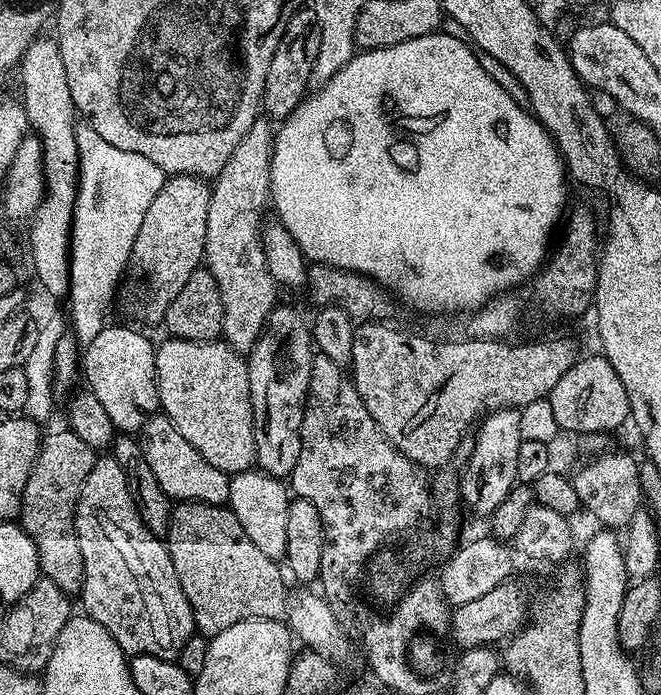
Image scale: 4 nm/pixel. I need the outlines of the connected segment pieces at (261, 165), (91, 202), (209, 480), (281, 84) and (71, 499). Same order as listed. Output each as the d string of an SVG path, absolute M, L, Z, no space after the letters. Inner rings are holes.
M257 119L254 126L238 142L238 150L230 154L230 162L214 178L212 197L206 214L206 246L203 263L218 282L222 298L222 339L234 351L247 354L264 333L264 323L277 307L278 285L266 266L262 225L264 211L269 211L272 199L270 166L272 165L273 129L269 121Z
M80 122L75 127L79 185L72 212L66 308L69 313L76 308L70 314L70 324L76 327L76 343L87 346L106 327L104 315L124 276L123 268L129 267L134 238L138 238L142 218L158 190L162 190L166 173L142 154L110 146L110 142L106 142L106 138L102 138L102 134L88 123Z
M157 414L150 417L144 423L139 441L146 454L146 462L150 462L150 470L154 470L154 478L158 478L158 486L162 486L164 493L173 501L227 505L229 473L210 466L210 462L206 462L206 458L202 458L202 454L198 454L182 434L178 434L168 416Z
M311 7L301 8L284 23L278 50L274 50L274 58L270 58L270 70L266 70L264 83L262 108L269 121L283 122L304 101L304 97L309 95L308 84L313 83L312 71L321 42L322 30L318 30L318 18L313 14Z
M71 430L52 432L40 441L40 453L32 463L30 478L22 494L18 523L32 539L40 559L41 573L67 594L79 593L84 581L82 550L76 533L76 504L80 501L82 482L98 458L97 449L86 446Z

